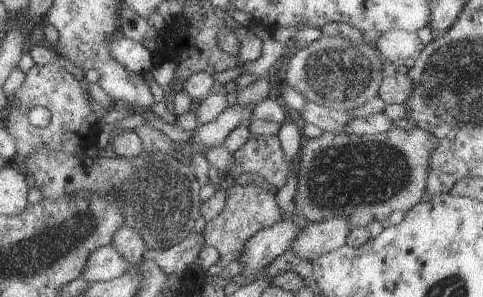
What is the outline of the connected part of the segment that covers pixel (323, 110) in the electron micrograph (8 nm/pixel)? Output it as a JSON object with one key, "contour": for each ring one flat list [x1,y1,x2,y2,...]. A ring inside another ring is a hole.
{"contour":[[309,101,303,106,300,114,305,122,329,134,351,134,349,122,355,120,355,116,347,111,335,111]]}

